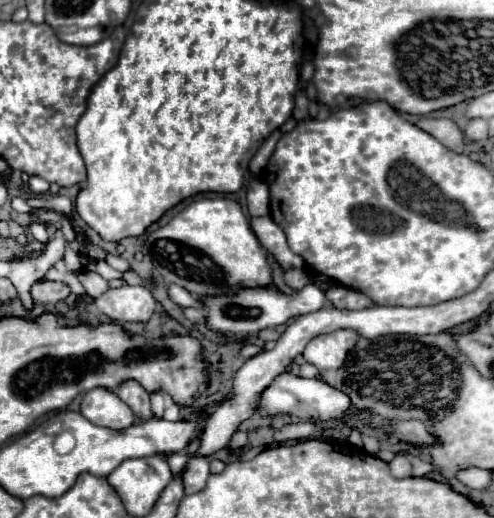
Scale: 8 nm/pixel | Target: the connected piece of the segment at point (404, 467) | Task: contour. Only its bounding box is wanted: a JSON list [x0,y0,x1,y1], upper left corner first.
[390,455,412,479]

